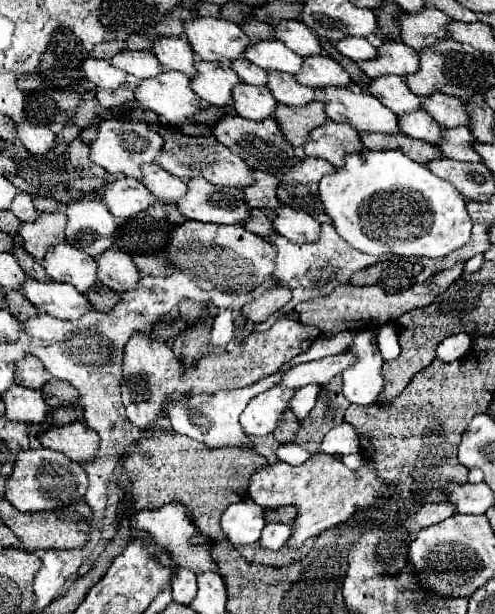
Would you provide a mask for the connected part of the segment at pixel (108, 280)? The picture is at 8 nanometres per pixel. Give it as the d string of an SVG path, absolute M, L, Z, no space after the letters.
M106 250L94 258L98 264L98 282L114 292L124 292L136 288L136 278L140 272L132 266L132 258L120 250Z

